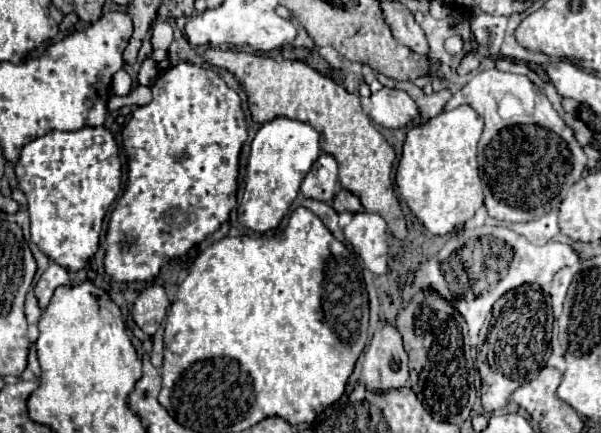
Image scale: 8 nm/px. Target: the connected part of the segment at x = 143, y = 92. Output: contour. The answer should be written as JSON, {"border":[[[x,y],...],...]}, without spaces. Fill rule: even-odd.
{"border":[[[138,84],[135,90],[131,90],[131,94],[127,96],[111,96],[109,98],[109,104],[111,104],[111,110],[119,110],[119,104],[121,106],[129,106],[129,104],[137,104],[137,106],[143,106],[152,101],[151,89],[148,86]]]}

